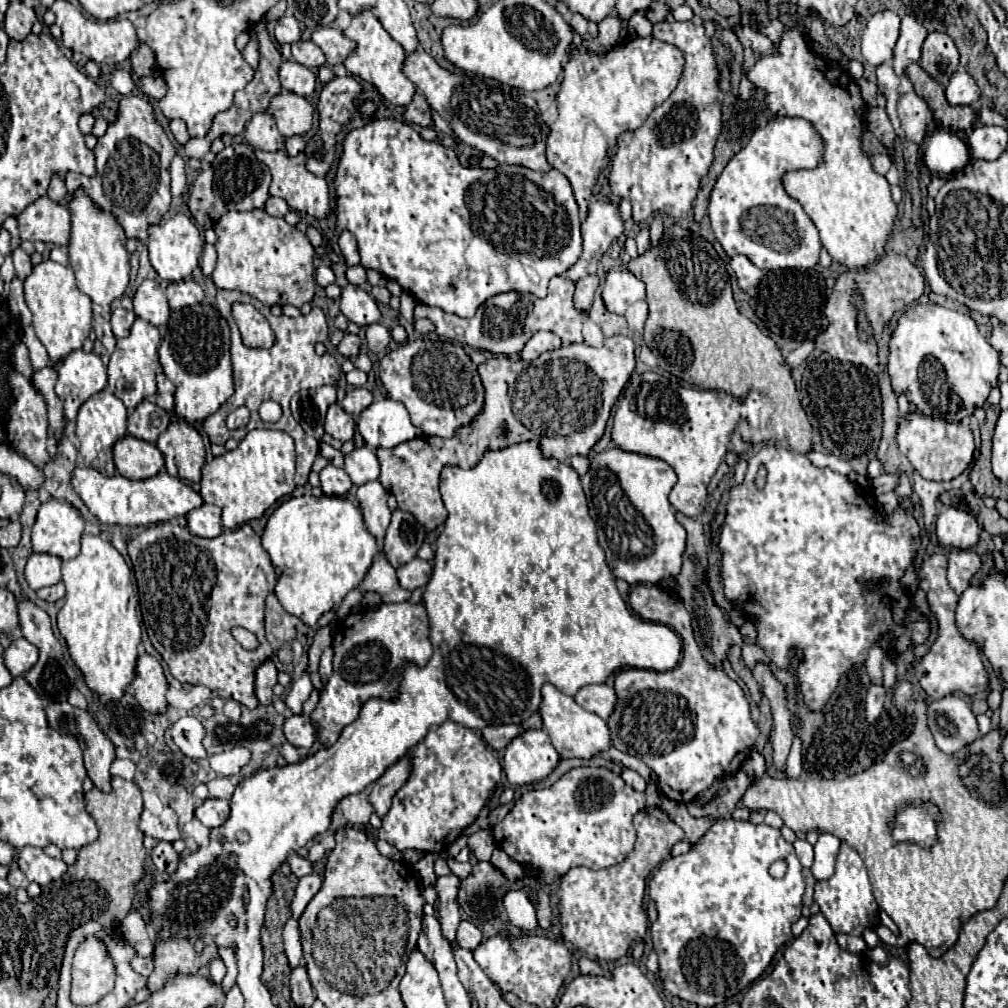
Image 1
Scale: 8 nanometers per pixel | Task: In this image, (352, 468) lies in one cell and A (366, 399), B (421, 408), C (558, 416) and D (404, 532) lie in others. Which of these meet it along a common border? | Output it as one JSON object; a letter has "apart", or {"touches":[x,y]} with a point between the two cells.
{"A":"apart","B":"apart","C":{"touches":[378,464]},"D":"apart"}

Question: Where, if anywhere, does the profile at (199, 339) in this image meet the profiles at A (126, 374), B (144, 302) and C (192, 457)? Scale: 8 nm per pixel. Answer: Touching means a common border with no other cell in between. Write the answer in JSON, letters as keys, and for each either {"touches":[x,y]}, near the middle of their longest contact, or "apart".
{"A":{"touches":[157,351]},"B":{"touches":[168,319]},"C":{"touches":[184,420]}}

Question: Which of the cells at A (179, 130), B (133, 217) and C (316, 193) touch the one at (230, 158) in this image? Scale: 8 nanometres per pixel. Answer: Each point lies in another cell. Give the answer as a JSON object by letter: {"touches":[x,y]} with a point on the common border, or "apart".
{"A":"apart","B":"apart","C":{"touches":[269,171]}}

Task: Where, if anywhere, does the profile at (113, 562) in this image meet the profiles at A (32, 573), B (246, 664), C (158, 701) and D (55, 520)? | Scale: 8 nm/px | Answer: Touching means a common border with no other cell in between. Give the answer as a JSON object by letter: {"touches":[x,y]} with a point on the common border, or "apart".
{"A":{"touches":[61,571]},"B":{"touches":[133,580]},"C":{"touches":[135,671]},"D":{"touches":[78,553]}}

